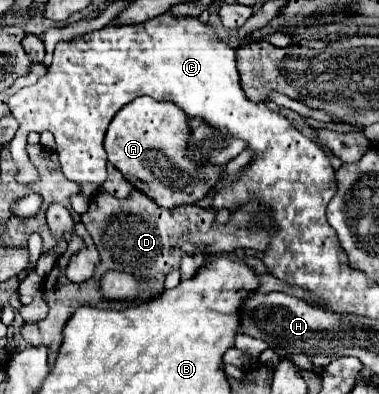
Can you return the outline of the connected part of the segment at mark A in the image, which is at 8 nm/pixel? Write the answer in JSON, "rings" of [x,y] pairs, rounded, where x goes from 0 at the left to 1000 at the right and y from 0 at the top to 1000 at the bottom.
{"rings":[[[375,241],[301,292],[274,348],[274,378],[285,388],[285,409],[327,444],[332,459],[396,495],[422,525],[454,530],[464,520],[517,515],[533,505],[575,464],[586,429],[575,419],[507,419],[507,409],[485,398],[496,327],[496,297],[485,297],[464,266]]]}

